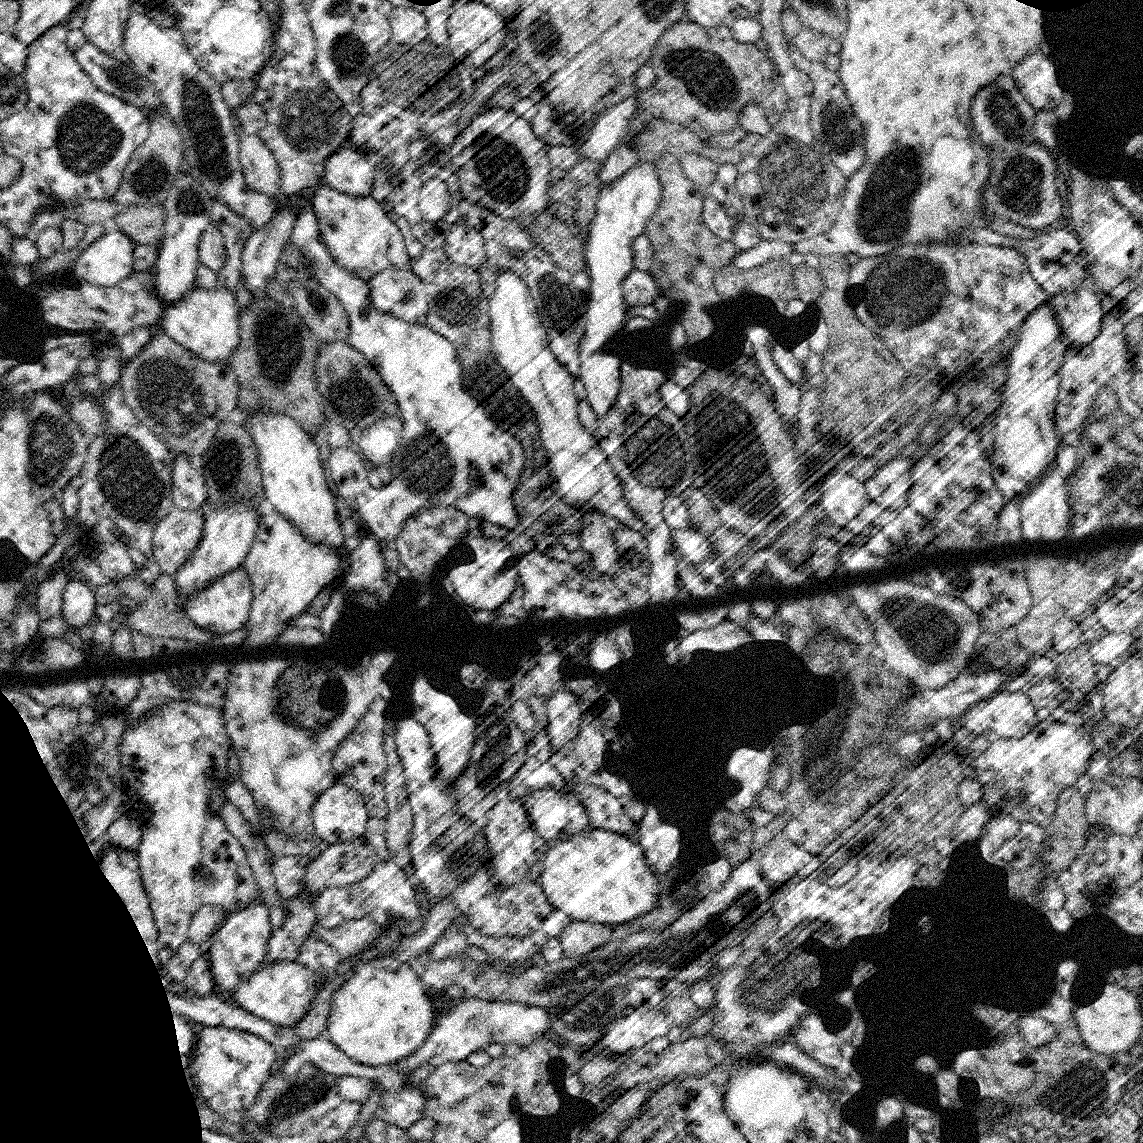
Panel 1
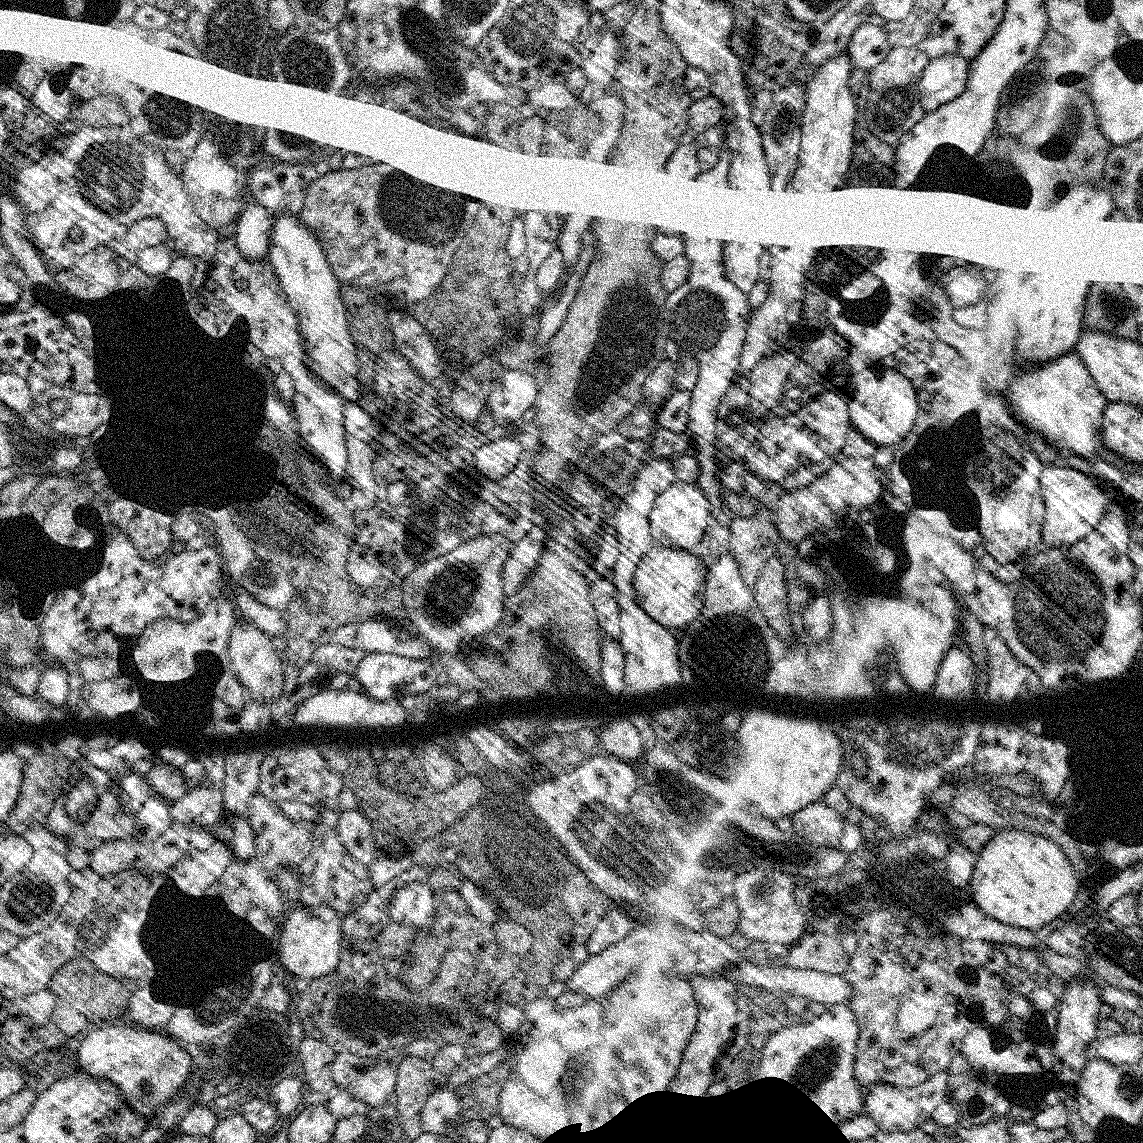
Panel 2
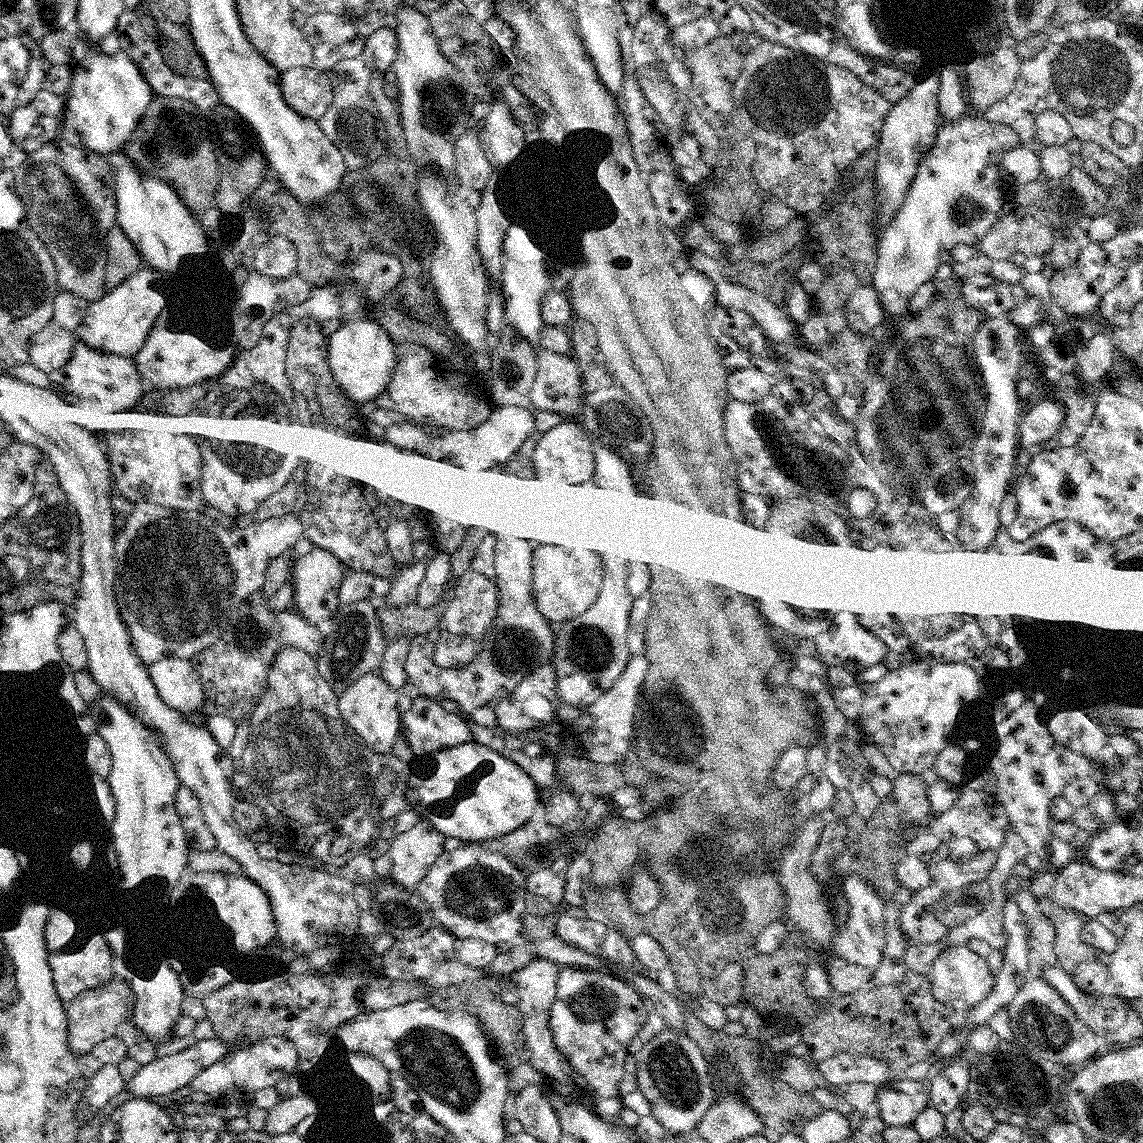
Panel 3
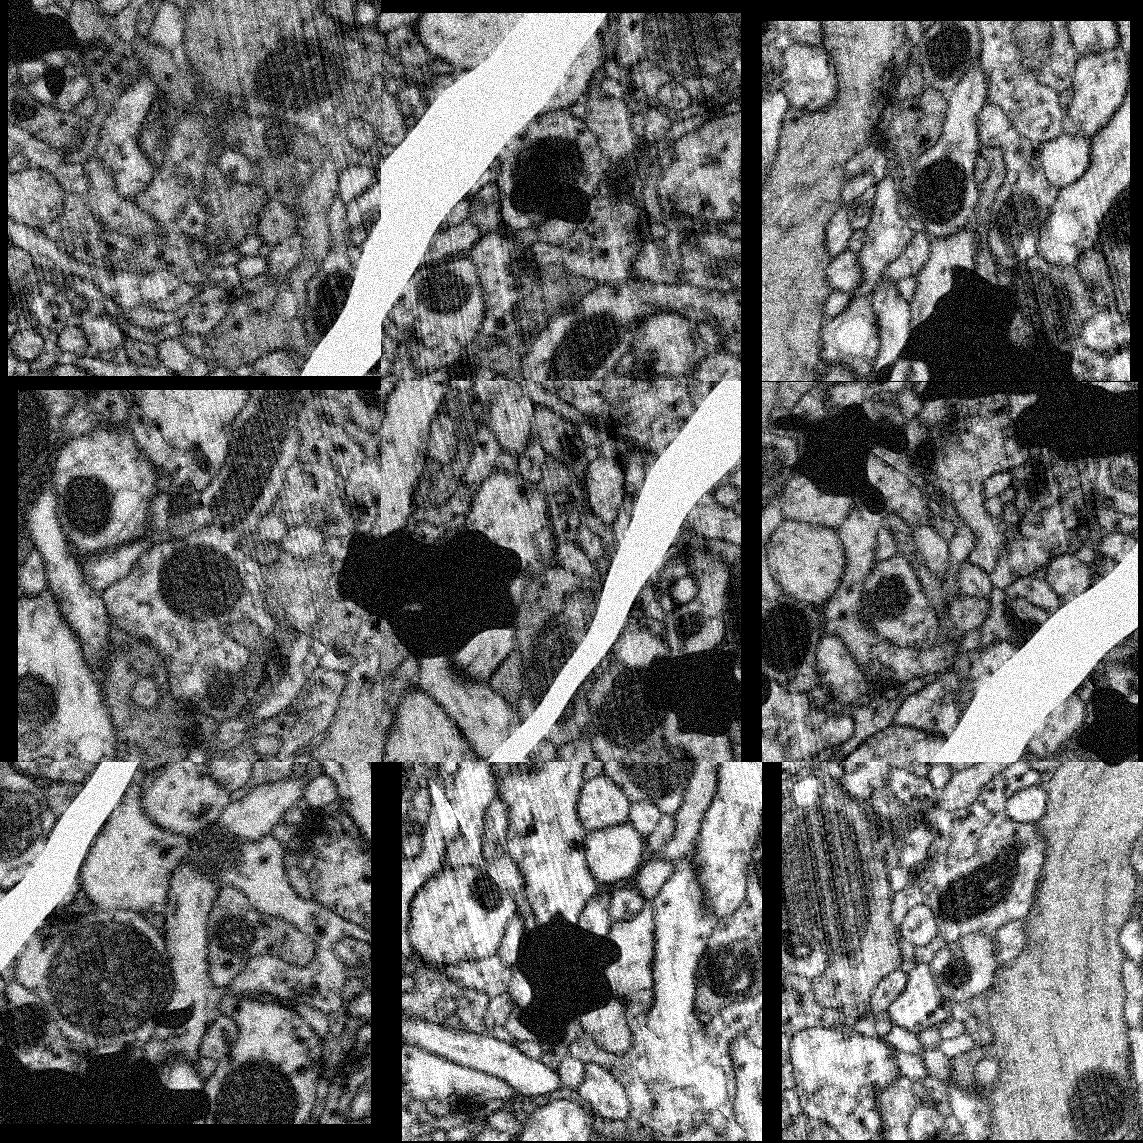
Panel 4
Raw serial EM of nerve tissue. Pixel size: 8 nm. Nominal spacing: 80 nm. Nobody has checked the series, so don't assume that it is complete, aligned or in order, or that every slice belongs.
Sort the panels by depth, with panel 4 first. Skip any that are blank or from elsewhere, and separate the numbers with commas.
4, 3, 2, 1

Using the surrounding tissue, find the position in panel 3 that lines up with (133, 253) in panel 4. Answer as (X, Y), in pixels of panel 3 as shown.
(869, 1030)

